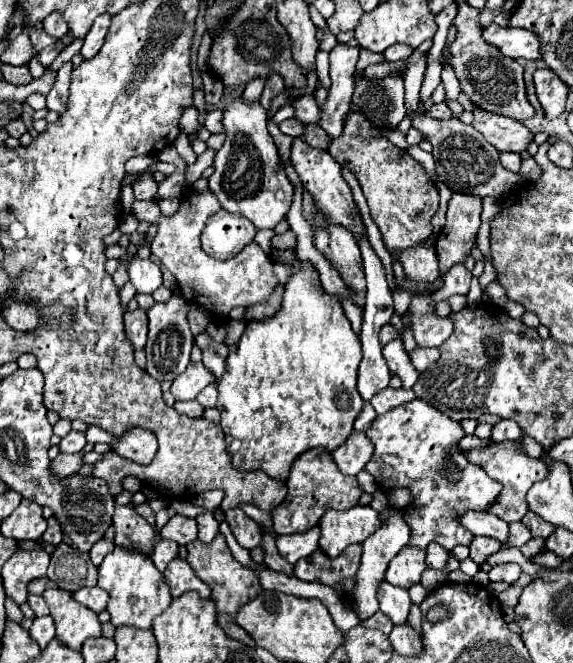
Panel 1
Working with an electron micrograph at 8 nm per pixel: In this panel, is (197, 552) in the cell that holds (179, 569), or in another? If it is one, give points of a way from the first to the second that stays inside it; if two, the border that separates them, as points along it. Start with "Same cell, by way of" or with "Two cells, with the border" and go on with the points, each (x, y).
Two cells, with the border (186, 560), (192, 567), (192, 570), (194, 570), (194, 574), (210, 587), (210, 599)

